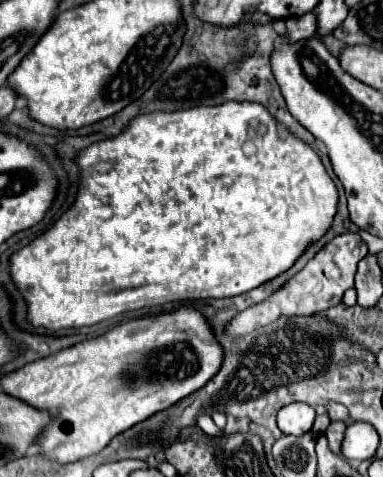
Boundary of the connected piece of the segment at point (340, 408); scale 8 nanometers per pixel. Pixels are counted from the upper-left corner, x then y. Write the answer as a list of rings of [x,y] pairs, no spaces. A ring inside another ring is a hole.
[[[335,401],[327,403],[327,405],[325,405],[325,411],[329,413],[331,421],[345,421],[345,419],[349,417],[349,411],[345,409],[345,405],[341,405],[341,403],[335,403]]]

